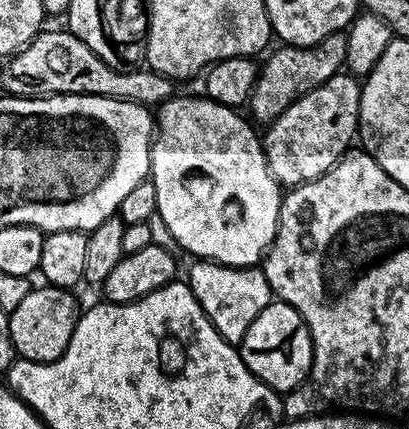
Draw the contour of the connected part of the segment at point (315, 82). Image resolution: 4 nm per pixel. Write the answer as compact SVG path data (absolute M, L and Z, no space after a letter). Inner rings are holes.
M343 31L328 35L310 47L296 45L280 46L272 53L257 73L255 86L248 99L248 107L253 116L262 124L272 123L285 112L298 97L324 84L330 77L343 69L346 56L347 33Z

